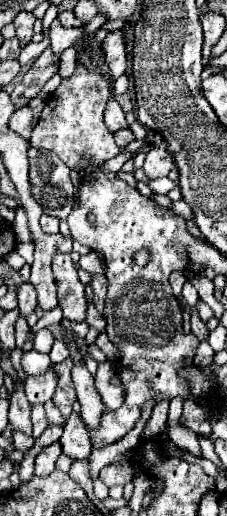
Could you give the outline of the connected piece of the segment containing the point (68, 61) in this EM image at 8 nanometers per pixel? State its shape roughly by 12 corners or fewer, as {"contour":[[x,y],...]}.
{"contour":[[78,46],[67,48],[61,55],[59,74],[62,79],[72,75]]}

